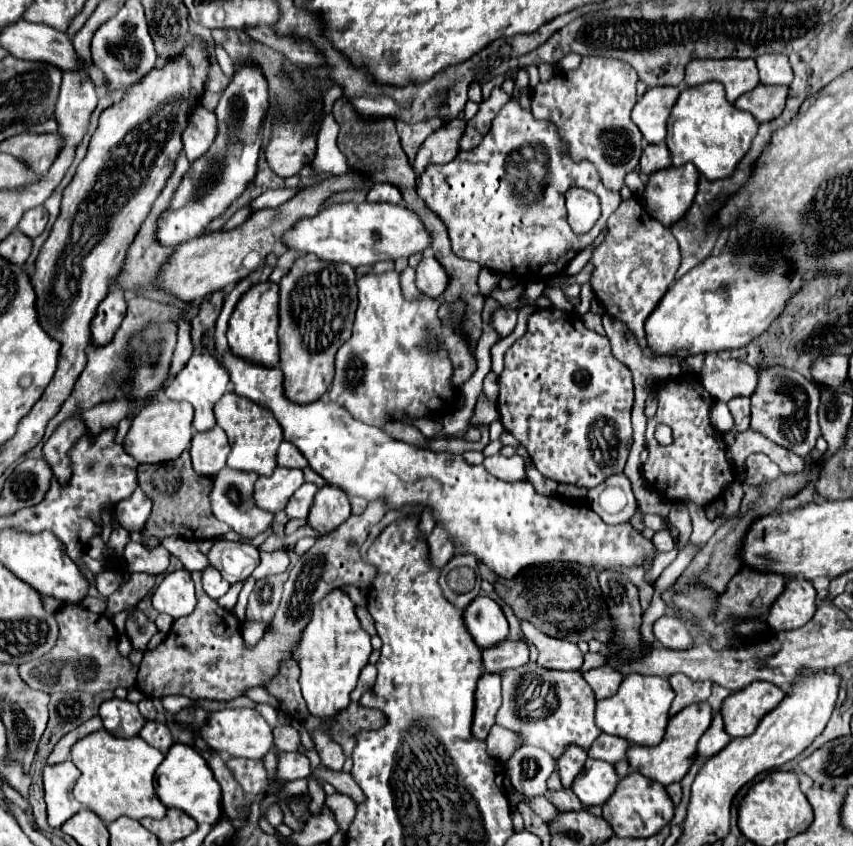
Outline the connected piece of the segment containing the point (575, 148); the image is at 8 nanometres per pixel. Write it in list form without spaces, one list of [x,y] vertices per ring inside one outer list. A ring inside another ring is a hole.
[[[583,57],[575,71],[557,73],[531,89],[533,117],[553,123],[571,161],[591,161],[597,167],[603,185],[613,191],[621,191],[625,175],[639,167],[643,153],[643,135],[629,115],[637,103],[637,81],[637,71],[625,61]]]

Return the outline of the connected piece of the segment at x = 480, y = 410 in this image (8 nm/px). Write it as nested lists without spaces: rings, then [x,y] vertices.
[[[483,393],[479,395],[479,401],[477,401],[477,407],[475,407],[475,415],[471,419],[471,425],[479,425],[479,423],[493,423],[499,419],[499,411],[497,411],[497,405],[493,401],[489,401]]]

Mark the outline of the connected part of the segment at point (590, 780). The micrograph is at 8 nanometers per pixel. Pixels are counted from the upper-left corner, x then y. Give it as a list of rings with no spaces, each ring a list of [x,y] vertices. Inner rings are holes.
[[[587,759],[585,769],[575,777],[571,789],[583,805],[601,805],[611,797],[617,781],[619,777],[613,765],[599,759]]]

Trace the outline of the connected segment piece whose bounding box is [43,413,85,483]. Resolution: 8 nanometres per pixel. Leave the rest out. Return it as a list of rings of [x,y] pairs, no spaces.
[[[73,413],[53,431],[49,441],[45,441],[43,445],[43,459],[49,463],[49,467],[61,483],[65,483],[71,477],[71,463],[67,459],[67,451],[83,435],[83,431],[85,423],[81,413]]]

